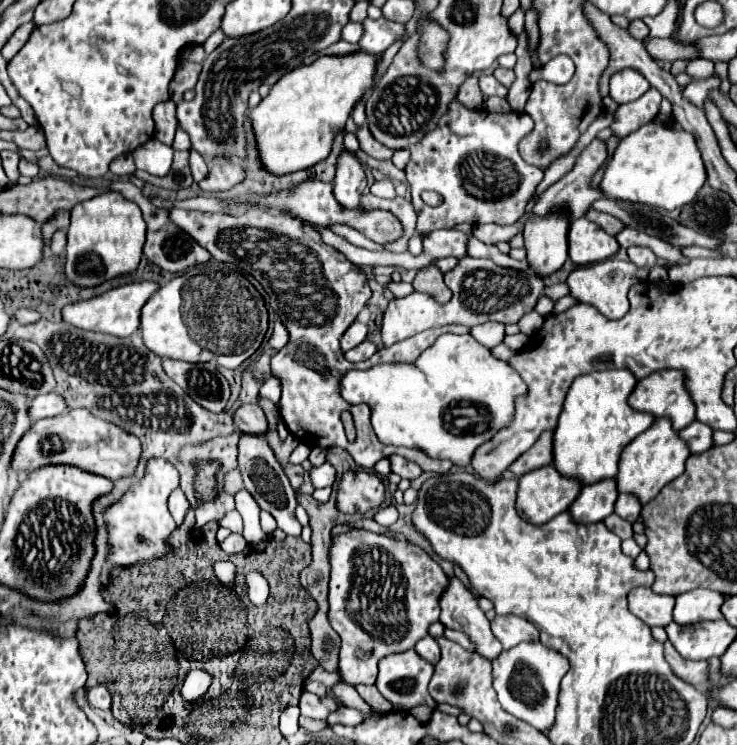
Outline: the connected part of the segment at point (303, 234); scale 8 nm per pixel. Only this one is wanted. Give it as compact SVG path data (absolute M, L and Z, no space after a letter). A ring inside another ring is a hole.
M174 208L170 214L172 222L182 228L184 232L188 232L200 246L204 246L212 258L220 260L220 262L234 262L238 264L242 270L248 270L268 292L272 300L272 306L276 310L276 314L280 316L282 324L288 328L290 332L290 342L272 358L272 374L276 374L282 380L282 418L288 426L288 430L300 438L304 444L308 446L320 446L320 448L344 448L350 452L350 456L354 458L354 462L362 468L374 468L374 464L382 458L388 458L392 454L400 454L406 460L416 462L422 470L426 472L434 472L434 474L444 474L452 468L452 462L448 460L434 460L430 456L426 456L420 450L410 450L410 448L394 448L394 446L384 446L380 444L380 440L376 440L376 434L372 432L370 426L370 408L368 404L348 404L340 398L338 392L338 384L340 378L344 376L344 372L358 368L358 364L352 364L344 358L344 352L340 348L340 336L348 330L348 326L356 320L356 316L360 314L360 310L366 306L366 302L372 296L372 290L368 286L368 278L366 274L354 266L350 260L346 260L344 254L340 254L338 250L334 250L332 246L322 242L320 232L316 232L312 226L306 226L290 216L282 216L282 214L272 214L268 216L268 212L246 212L242 216L226 216L226 214L204 214L204 212L186 212L186 210L178 210ZM342 410L350 410L354 416L354 424L358 430L358 438L354 444L350 444L344 436L344 426L340 420Z

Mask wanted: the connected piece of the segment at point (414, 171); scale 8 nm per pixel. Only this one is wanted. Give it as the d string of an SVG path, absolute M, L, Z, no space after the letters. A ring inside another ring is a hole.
M454 100L438 128L410 148L412 158L406 166L406 178L418 214L418 232L426 236L434 230L454 228L462 222L500 226L518 224L526 212L526 204L534 198L536 188L544 178L544 172L526 164L518 152L518 142L532 126L534 122L526 112L494 114L488 110L468 110ZM428 188L442 194L442 206L432 208L422 202L420 194Z

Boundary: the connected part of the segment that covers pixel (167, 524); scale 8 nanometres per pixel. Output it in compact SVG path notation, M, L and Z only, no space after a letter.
M152 458L146 464L146 474L140 482L132 484L118 502L106 508L106 528L108 528L108 556L110 564L134 564L142 560L156 560L170 552L166 538L174 532L176 522L168 512L168 496L178 488L178 470L164 458Z

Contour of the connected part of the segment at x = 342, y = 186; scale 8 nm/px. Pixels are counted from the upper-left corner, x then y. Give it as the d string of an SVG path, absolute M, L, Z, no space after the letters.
M342 152L336 168L334 198L346 210L354 210L366 188L366 174L352 152Z

